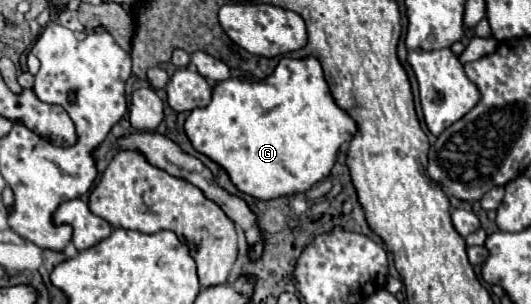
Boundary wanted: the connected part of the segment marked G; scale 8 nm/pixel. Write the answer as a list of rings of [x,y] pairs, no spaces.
[[[307,56],[307,58],[281,58],[281,62],[277,64],[277,68],[267,78],[263,78],[263,80],[243,80],[243,78],[223,80],[223,82],[219,82],[215,86],[211,104],[205,106],[205,108],[195,108],[189,114],[189,118],[185,120],[185,134],[189,136],[189,140],[197,148],[197,152],[209,156],[213,162],[217,162],[219,166],[223,166],[227,170],[231,182],[239,188],[239,192],[249,194],[249,196],[255,196],[259,200],[271,200],[271,198],[277,198],[277,196],[287,196],[287,194],[295,194],[295,192],[307,192],[319,180],[327,178],[329,172],[331,172],[331,168],[335,166],[337,152],[339,152],[341,144],[343,142],[349,142],[351,136],[355,136],[355,132],[357,132],[355,120],[351,120],[351,116],[347,116],[347,112],[341,110],[337,106],[337,102],[333,100],[333,96],[331,96],[331,92],[327,88],[327,82],[323,78],[323,68],[317,62],[317,58],[313,58],[313,56]]]

